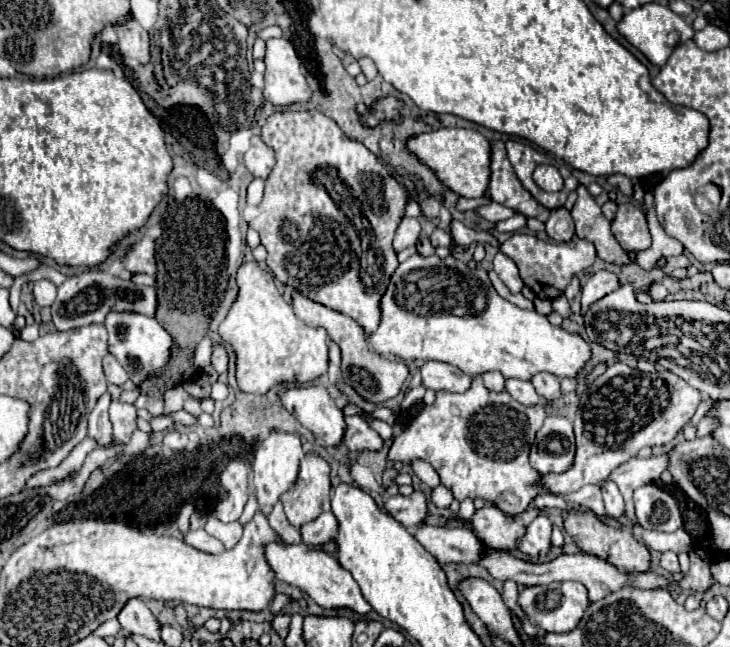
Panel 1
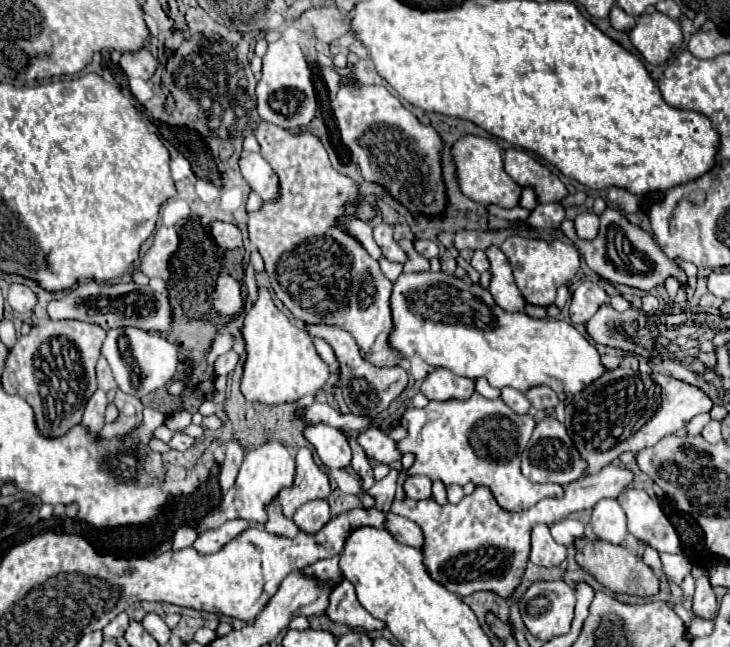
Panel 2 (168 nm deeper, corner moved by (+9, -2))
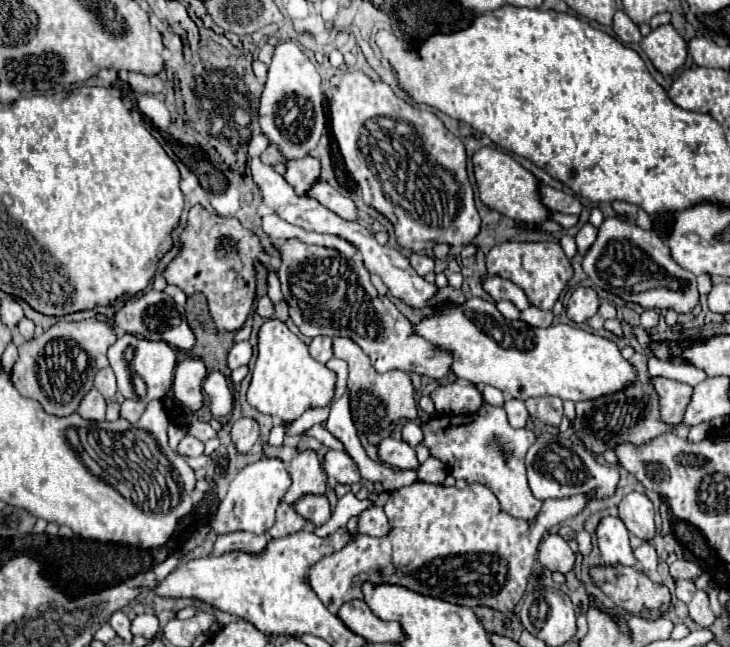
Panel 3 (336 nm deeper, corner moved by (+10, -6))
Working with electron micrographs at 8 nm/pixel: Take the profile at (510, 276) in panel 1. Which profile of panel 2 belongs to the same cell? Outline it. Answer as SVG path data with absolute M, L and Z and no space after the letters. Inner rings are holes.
M489 246L485 252L491 262L493 278L491 278L489 292L491 292L493 300L507 312L521 312L525 306L525 298L519 294L519 290L515 286L513 272L511 272L511 266L509 266L505 254L497 246Z

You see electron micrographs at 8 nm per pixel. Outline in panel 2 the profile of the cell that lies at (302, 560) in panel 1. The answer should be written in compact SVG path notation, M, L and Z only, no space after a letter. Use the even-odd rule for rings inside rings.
M343 580L333 592L331 592L331 602L325 614L339 624L345 624L349 628L363 628L363 630L383 630L387 628L383 620L373 618L357 600L355 588L349 580Z

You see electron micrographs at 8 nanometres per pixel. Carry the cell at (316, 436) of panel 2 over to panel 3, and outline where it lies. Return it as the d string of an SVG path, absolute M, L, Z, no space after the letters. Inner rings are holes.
M328 450L322 462L328 478L332 482L340 482L340 484L354 484L360 480L360 472L356 462L346 454L346 452L338 452L338 450Z

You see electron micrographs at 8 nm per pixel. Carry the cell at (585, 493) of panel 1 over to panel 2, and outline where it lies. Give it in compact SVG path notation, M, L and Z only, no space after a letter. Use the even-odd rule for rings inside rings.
M473 394L469 400L449 400L449 402L429 402L425 408L407 408L401 426L407 428L407 438L399 442L401 452L413 452L417 456L415 464L407 470L407 474L425 474L431 480L443 480L445 486L459 484L465 486L473 482L475 486L487 486L495 494L499 506L509 512L519 512L535 506L539 500L547 496L561 496L563 488L557 484L533 484L521 474L521 454L533 434L535 420L529 414L515 414L501 398L487 400L481 394Z

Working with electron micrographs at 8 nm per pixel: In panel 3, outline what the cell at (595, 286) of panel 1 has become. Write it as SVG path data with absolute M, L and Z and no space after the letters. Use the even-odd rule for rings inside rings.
M576 288L568 300L566 314L572 322L582 324L590 320L600 306L600 298L592 288Z

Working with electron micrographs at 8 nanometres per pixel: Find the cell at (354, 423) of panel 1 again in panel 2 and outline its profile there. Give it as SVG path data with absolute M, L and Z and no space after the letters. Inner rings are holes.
M379 428L367 430L357 440L359 440L361 448L365 450L367 458L371 458L371 460L377 460L377 462L383 462L383 464L393 464L393 462L401 460L401 452L397 448L397 442L393 438L389 438Z

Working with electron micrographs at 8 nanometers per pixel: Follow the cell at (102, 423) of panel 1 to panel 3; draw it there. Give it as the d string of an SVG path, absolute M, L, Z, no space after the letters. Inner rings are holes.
M90 390L86 394L86 398L80 402L80 408L78 408L78 414L86 420L104 420L104 414L106 414L106 400L102 398L102 394L98 394L98 390Z

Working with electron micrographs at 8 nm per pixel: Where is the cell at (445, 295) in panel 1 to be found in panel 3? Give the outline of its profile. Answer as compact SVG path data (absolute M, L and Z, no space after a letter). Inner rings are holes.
M470 298L462 306L452 302L442 302L434 308L432 316L422 318L418 324L414 324L414 334L428 340L434 348L450 352L452 354L452 366L450 370L472 384L490 384L504 394L528 400L538 396L558 396L562 400L590 400L598 398L602 394L612 394L614 390L622 390L622 386L628 386L636 380L634 366L620 356L620 350L614 342L600 338L596 334L584 332L580 328L572 328L568 324L554 324L548 328L534 328L528 326L522 320L508 320L504 318L494 302L482 300L482 298Z

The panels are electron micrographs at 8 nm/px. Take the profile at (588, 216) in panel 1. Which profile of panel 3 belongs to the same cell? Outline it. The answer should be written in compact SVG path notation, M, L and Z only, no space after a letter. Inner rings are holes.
M590 222L580 228L580 232L576 234L576 244L578 244L578 252L580 252L580 254L586 254L586 250L592 246L592 242L594 242L594 238L596 238L596 232L598 232L598 230L596 230Z

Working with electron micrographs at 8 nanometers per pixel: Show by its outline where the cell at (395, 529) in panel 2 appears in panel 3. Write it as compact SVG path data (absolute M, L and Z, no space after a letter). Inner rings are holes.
M368 508L360 514L360 522L358 522L358 532L360 534L386 536L390 530L392 530L390 522L388 522L382 508Z

